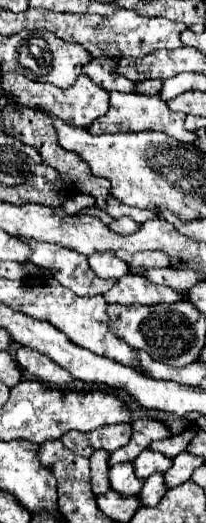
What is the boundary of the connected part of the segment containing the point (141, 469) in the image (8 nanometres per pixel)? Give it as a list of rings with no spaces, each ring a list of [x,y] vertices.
[[[145,449],[135,461],[135,473],[139,479],[147,479],[153,473],[165,473],[165,469],[169,469],[173,465],[173,459],[165,457],[163,453],[157,453],[153,449]]]

